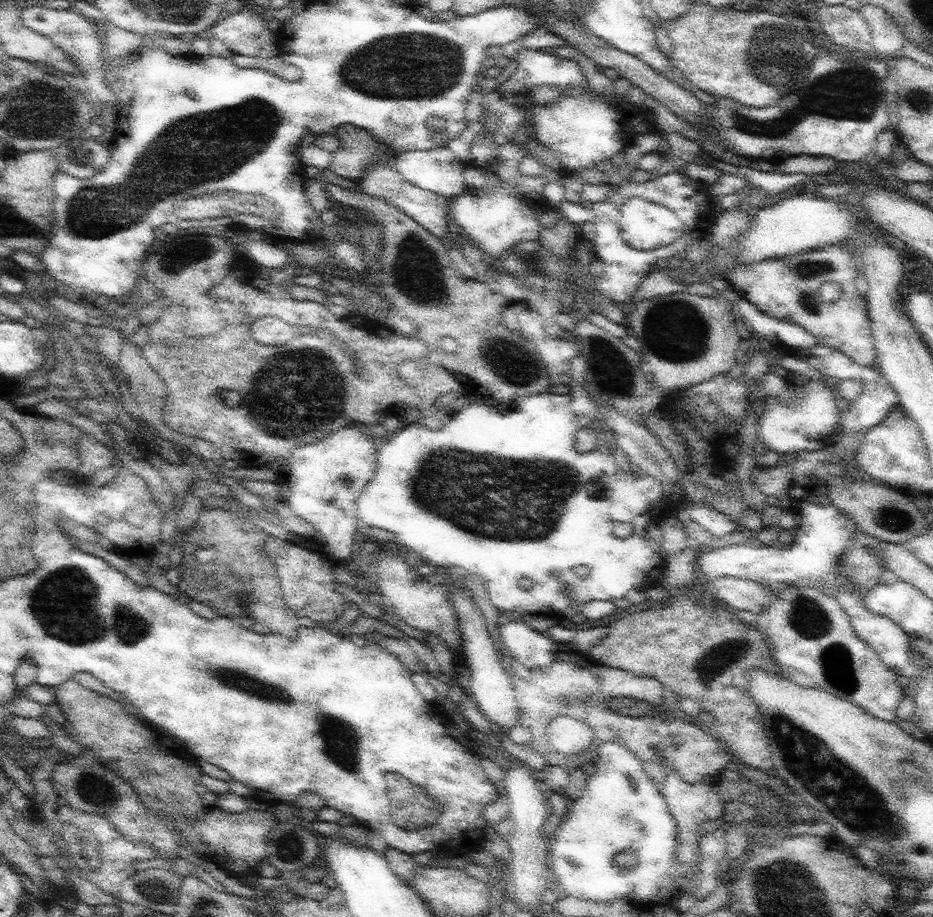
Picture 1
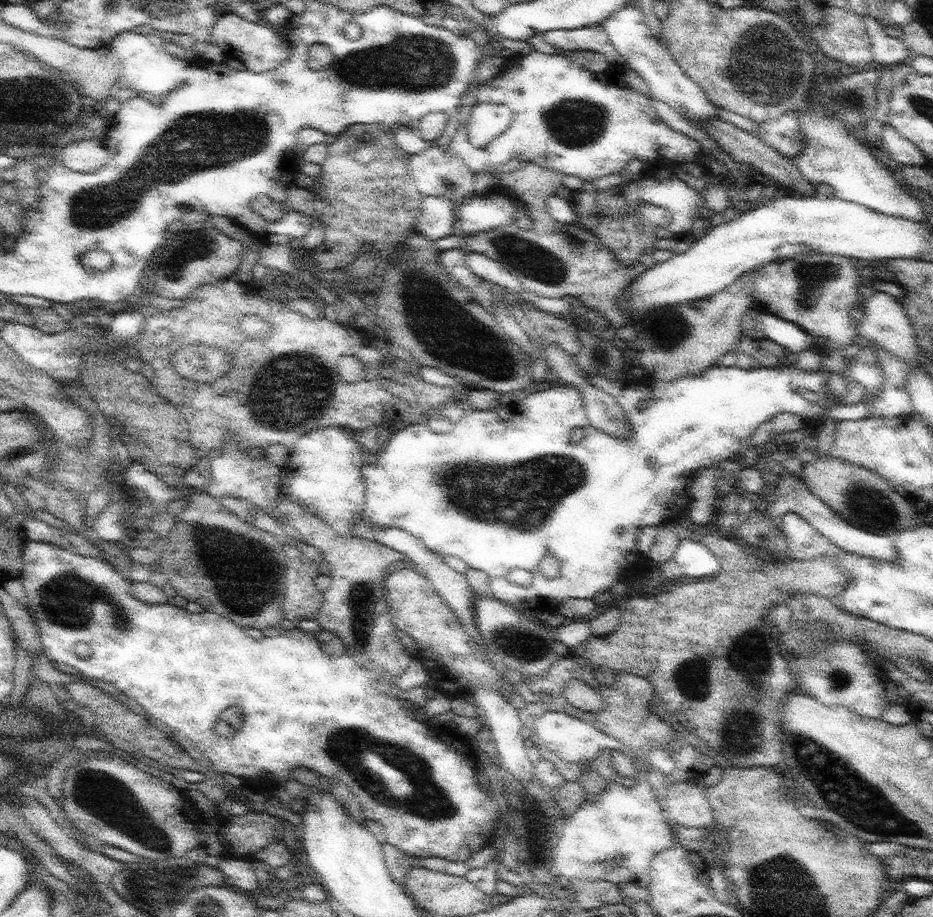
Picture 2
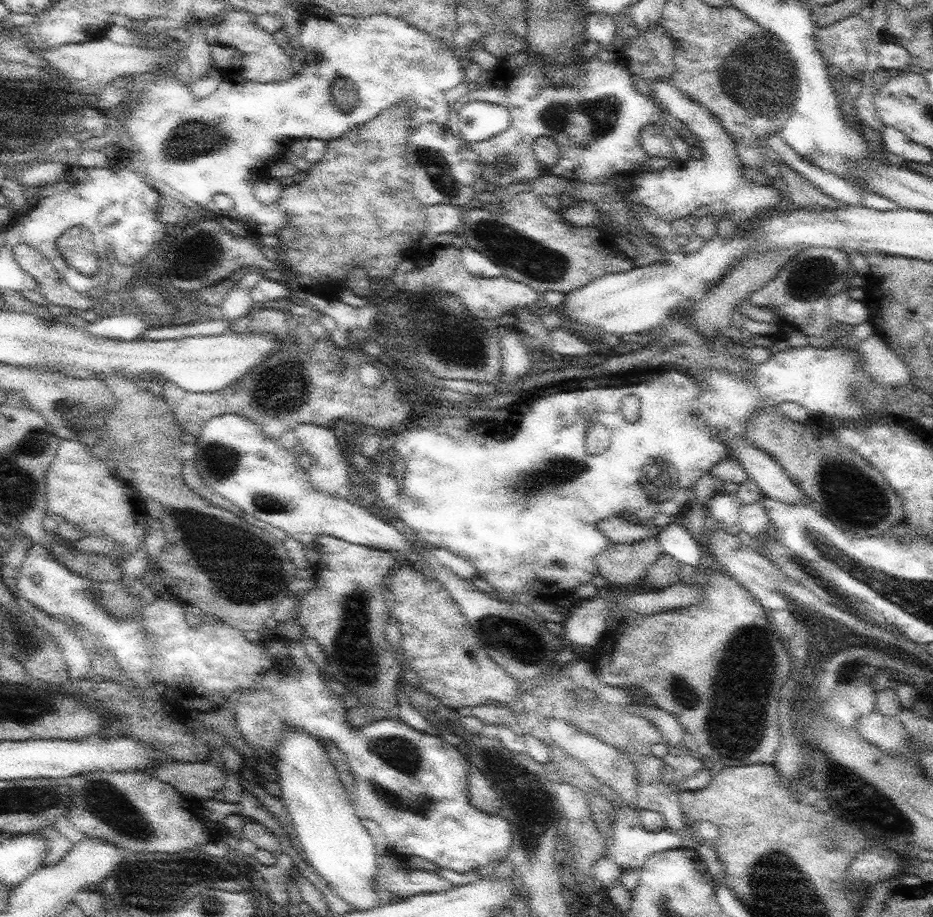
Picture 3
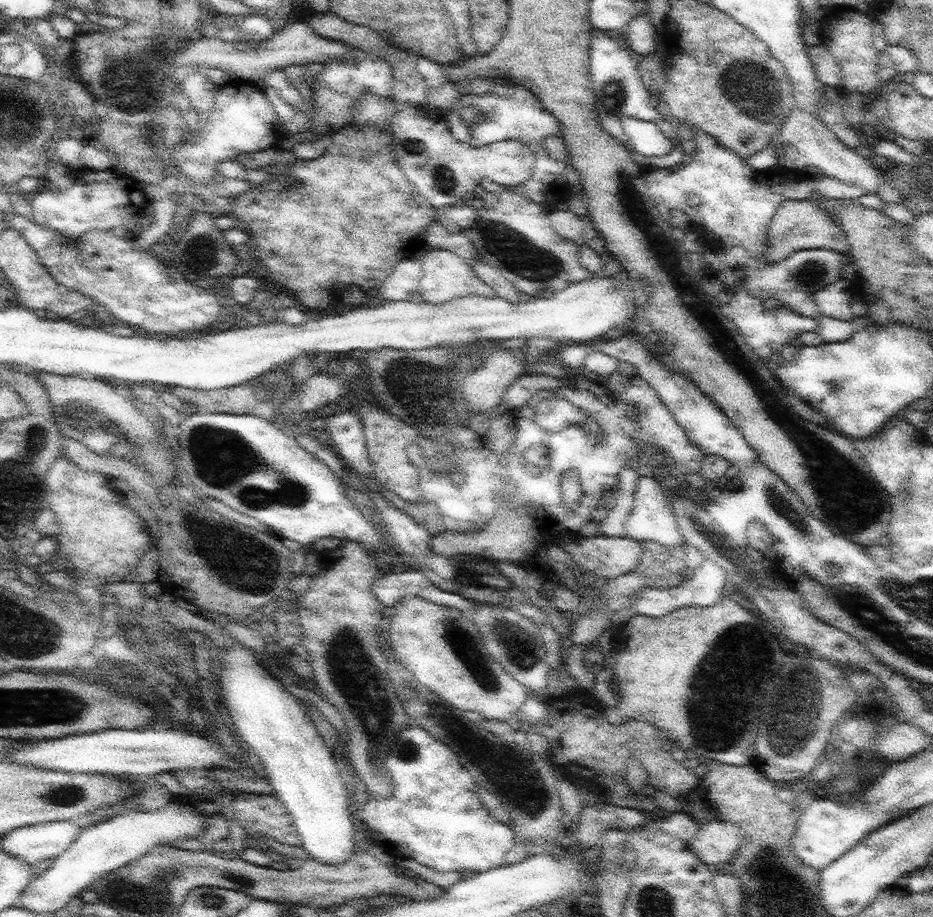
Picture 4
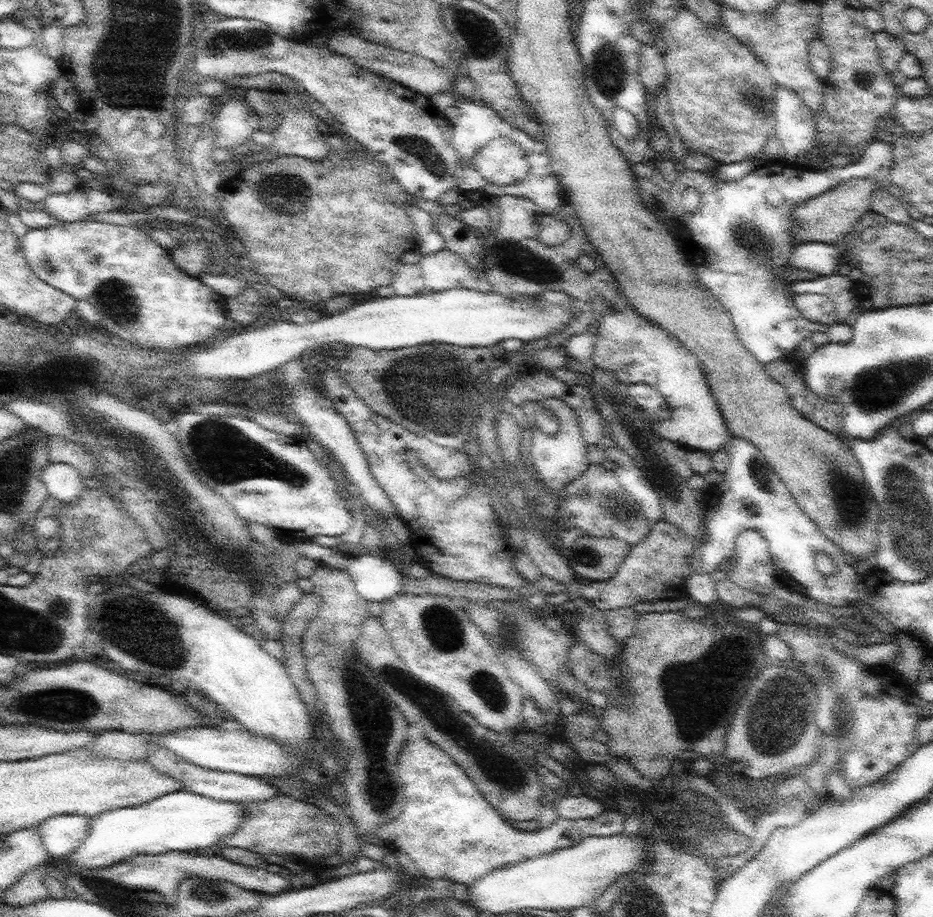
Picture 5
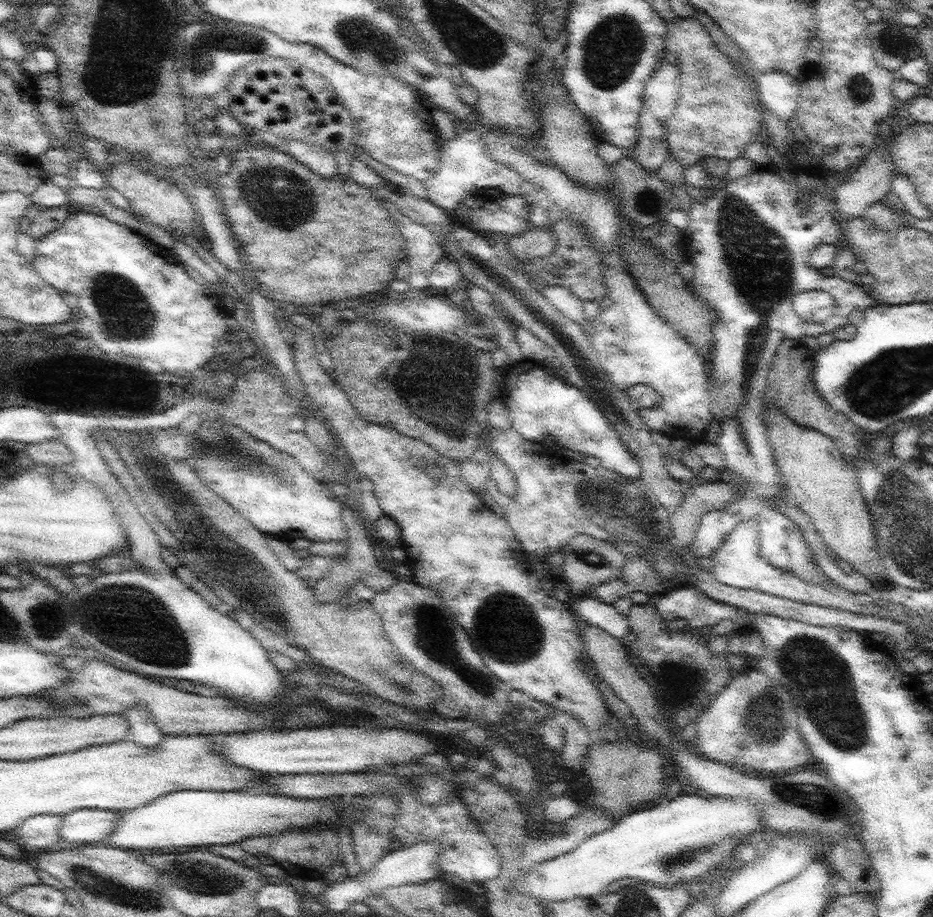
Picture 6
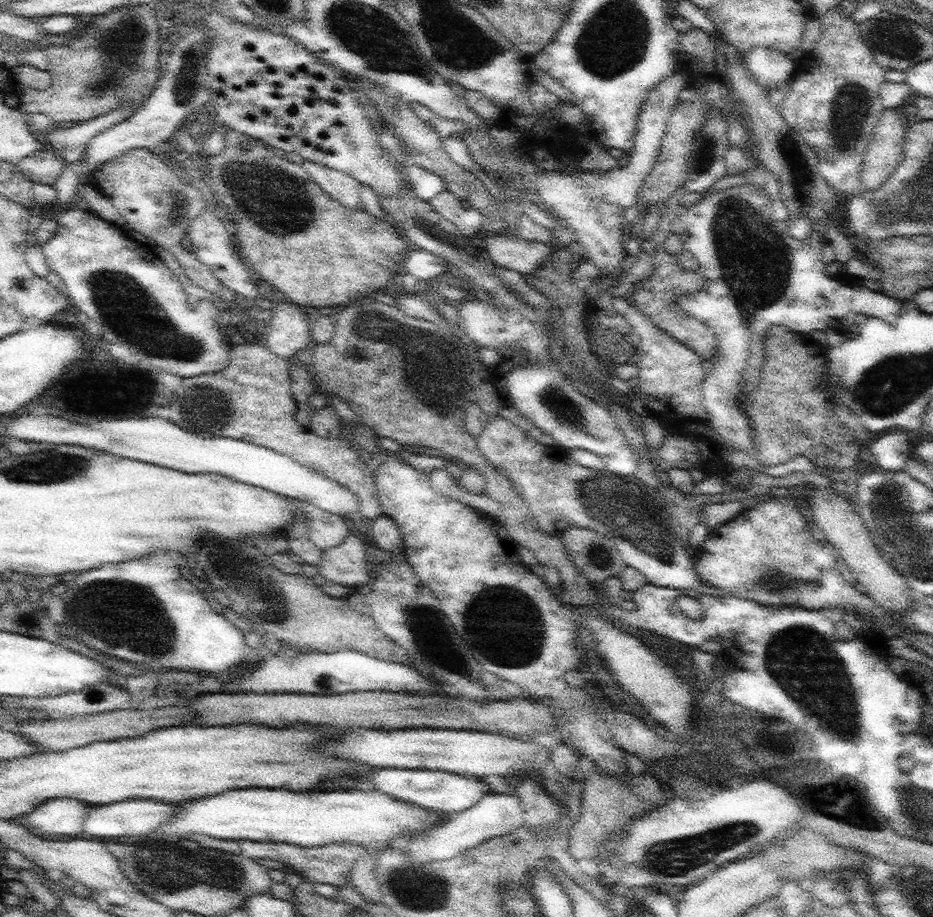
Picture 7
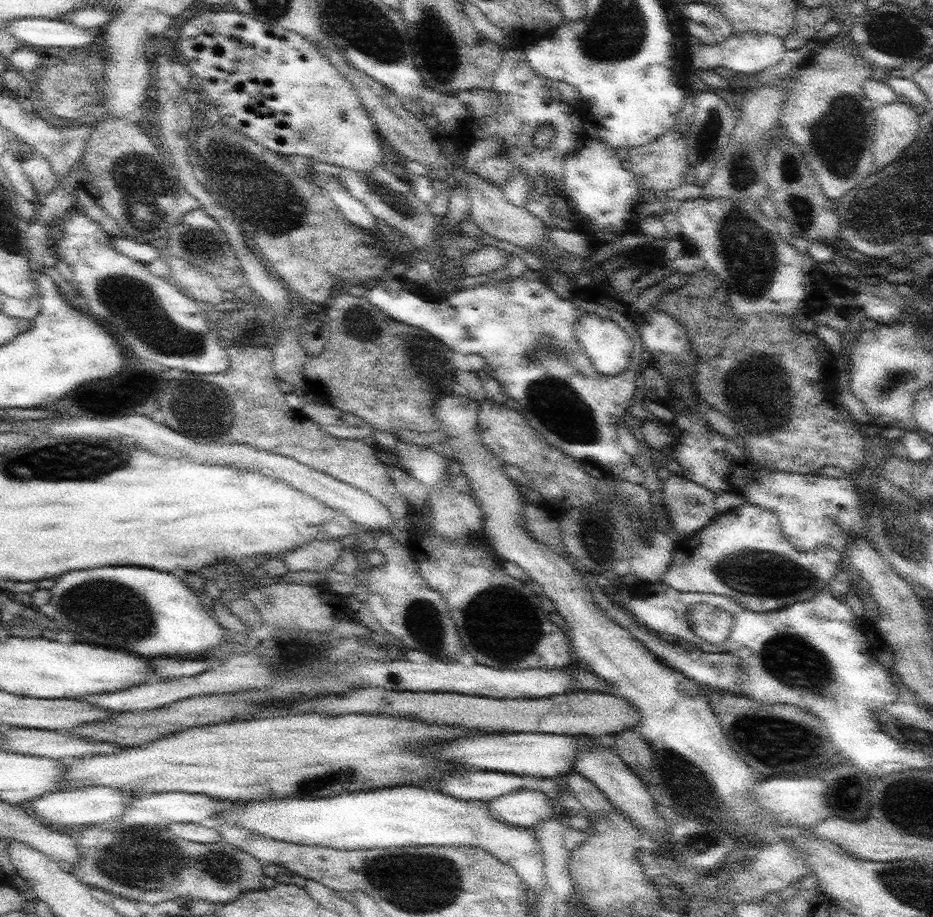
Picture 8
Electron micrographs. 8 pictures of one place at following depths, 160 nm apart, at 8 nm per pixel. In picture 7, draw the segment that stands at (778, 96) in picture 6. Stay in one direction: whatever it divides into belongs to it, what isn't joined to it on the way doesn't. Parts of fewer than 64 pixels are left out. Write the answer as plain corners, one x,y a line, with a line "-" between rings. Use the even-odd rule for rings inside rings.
757,46
749,51
742,52
741,56
744,59
744,63
746,63
746,69
752,73
762,87
778,89
783,84
785,86
786,84
789,85
794,78
797,58
791,57
789,54
784,54
782,51

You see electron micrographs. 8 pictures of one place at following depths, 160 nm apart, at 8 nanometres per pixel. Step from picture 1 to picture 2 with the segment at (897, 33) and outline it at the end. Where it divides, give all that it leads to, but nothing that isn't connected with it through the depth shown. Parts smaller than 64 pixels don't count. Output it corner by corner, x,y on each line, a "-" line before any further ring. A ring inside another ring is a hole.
870,13
863,16
873,48
873,62
878,64
904,64
911,57
906,43

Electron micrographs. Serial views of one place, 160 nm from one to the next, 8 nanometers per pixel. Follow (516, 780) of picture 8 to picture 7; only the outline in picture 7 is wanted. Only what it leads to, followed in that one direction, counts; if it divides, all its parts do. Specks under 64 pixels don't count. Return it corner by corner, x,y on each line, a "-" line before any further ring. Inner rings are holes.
382,768
382,770
374,772
370,786
365,786
363,789
372,787
390,796
448,815
468,810
491,792
489,789
491,785
480,779
470,781
463,775
447,773
443,770
398,770
398,768
386,768
386,770

